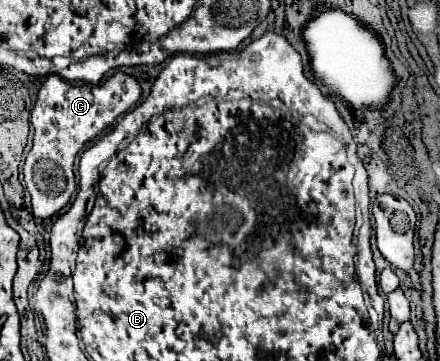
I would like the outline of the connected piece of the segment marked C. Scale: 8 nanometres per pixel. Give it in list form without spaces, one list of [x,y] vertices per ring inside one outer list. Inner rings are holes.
[[[115,72],[107,82],[97,86],[73,84],[57,74],[43,80],[31,112],[33,146],[27,152],[23,166],[23,180],[31,194],[35,218],[51,218],[69,204],[75,192],[75,156],[87,142],[103,134],[105,128],[109,128],[121,114],[131,110],[141,98],[141,92],[139,82],[125,72]]]

